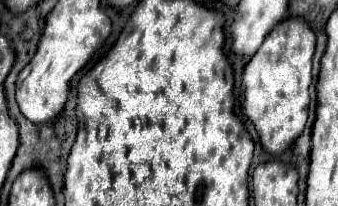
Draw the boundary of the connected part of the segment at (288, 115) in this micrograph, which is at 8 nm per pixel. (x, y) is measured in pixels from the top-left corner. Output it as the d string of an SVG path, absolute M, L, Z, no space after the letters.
M287 19L269 33L265 45L245 65L243 113L255 125L263 151L267 153L283 153L305 129L313 53L315 33L309 23L305 19Z

